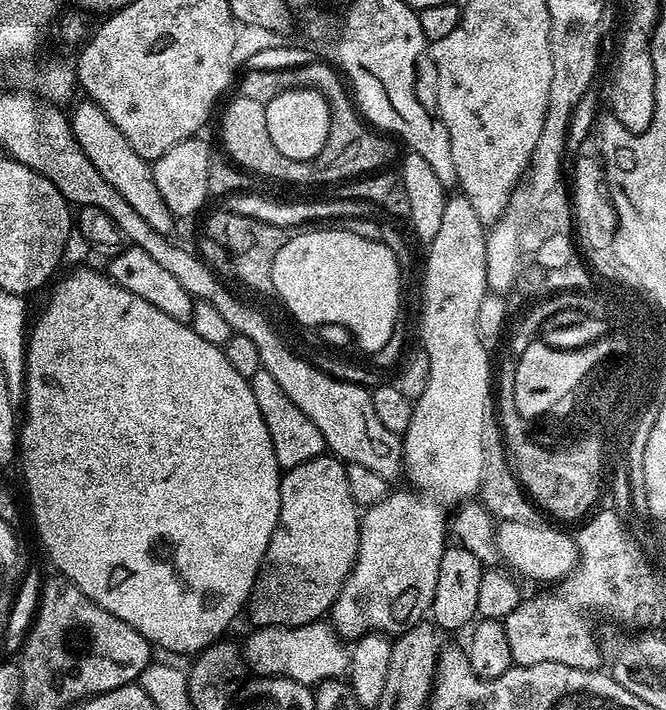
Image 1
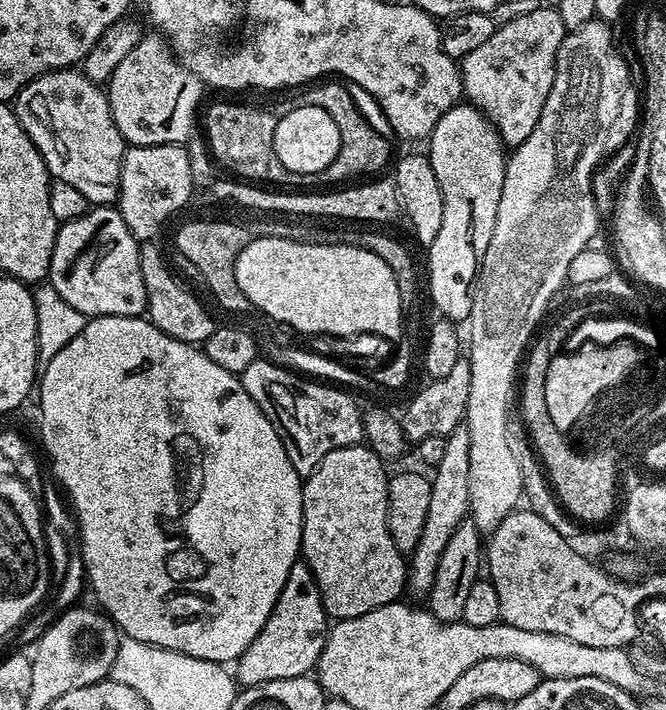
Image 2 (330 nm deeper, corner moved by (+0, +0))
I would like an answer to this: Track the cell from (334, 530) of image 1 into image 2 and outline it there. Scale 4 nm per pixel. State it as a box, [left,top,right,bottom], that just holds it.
[302,443,410,621]

